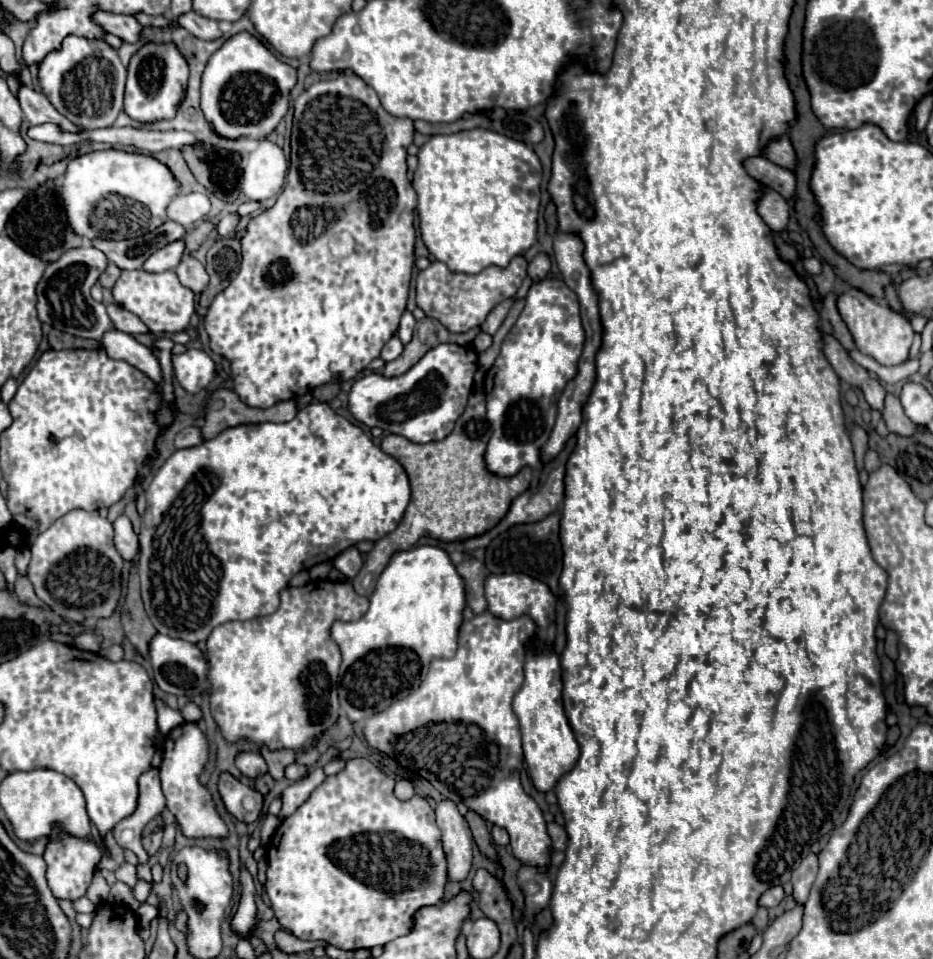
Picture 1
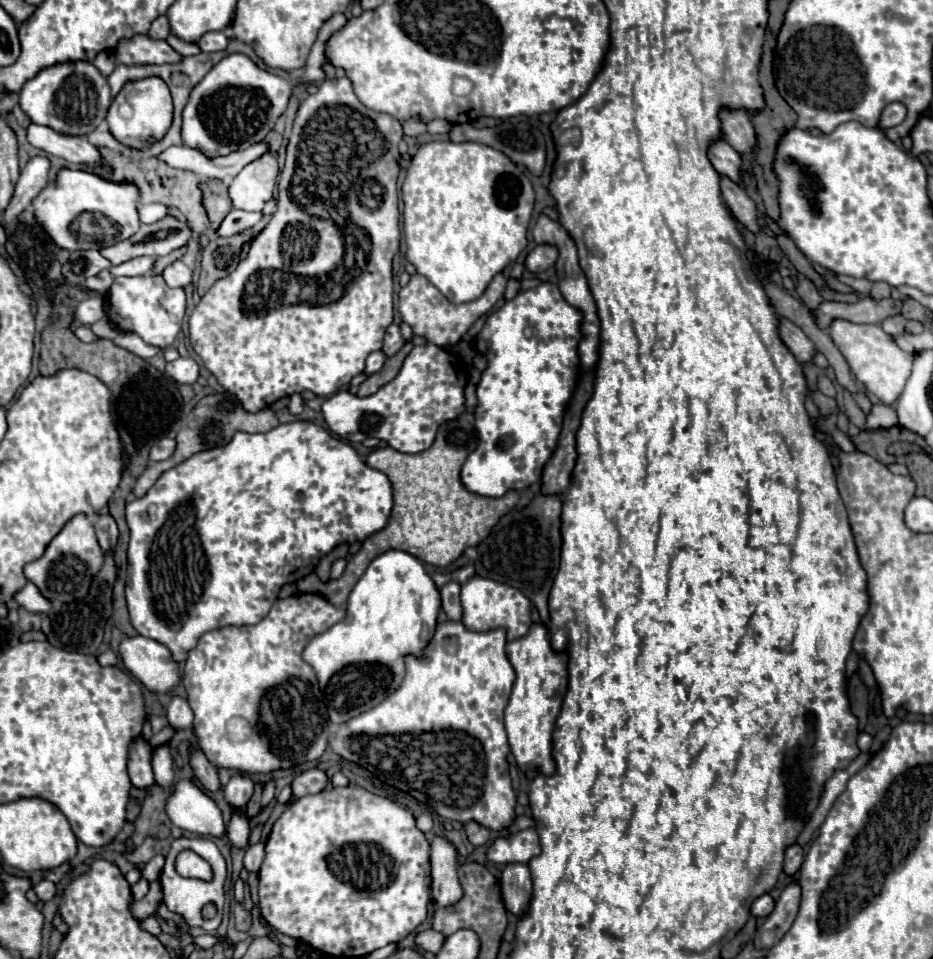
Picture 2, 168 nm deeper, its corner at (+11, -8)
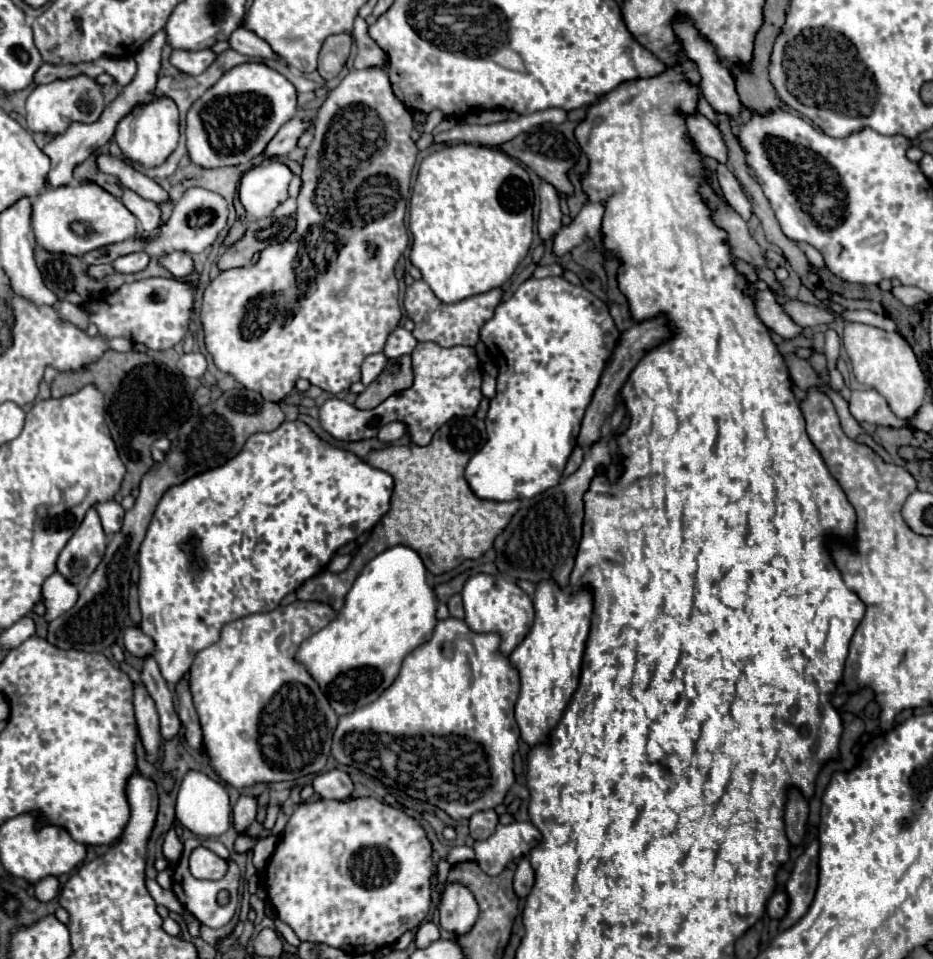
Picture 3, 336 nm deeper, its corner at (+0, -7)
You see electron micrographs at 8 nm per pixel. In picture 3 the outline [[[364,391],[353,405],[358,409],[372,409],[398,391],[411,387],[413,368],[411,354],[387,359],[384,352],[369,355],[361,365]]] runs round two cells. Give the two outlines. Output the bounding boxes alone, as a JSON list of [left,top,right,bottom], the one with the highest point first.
[[361,352,389,386],[353,354,412,409]]

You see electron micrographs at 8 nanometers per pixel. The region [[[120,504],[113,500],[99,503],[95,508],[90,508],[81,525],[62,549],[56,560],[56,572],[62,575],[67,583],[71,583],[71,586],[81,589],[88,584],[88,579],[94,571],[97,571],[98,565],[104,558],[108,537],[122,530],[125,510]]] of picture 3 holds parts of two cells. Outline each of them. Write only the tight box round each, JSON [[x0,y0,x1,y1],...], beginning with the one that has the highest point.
[[95,500,125,537],[56,508,107,588]]

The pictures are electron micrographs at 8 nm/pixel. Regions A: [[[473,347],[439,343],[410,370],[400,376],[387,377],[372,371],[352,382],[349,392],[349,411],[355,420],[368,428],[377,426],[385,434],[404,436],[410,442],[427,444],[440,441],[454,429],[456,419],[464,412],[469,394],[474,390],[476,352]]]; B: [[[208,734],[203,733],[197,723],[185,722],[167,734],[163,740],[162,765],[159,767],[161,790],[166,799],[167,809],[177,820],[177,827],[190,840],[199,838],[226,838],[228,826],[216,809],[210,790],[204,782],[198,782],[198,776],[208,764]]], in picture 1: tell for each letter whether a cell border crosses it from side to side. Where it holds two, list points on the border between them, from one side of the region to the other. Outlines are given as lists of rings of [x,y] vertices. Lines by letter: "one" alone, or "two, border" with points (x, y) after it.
A: one
B: one

